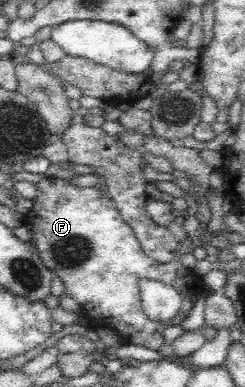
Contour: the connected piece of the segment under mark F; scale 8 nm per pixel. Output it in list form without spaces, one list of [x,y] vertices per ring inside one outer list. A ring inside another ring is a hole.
[[[54,172],[46,174],[45,178],[40,180],[37,185],[38,191],[34,198],[34,205],[24,214],[26,225],[32,229],[31,241],[40,252],[39,258],[44,265],[52,270],[54,276],[58,276],[64,281],[65,293],[82,305],[80,314],[82,322],[92,330],[98,328],[116,330],[123,342],[159,352],[159,349],[165,344],[162,336],[165,328],[169,324],[180,325],[205,290],[202,276],[195,274],[191,269],[184,268],[180,263],[182,255],[192,252],[195,247],[183,226],[176,224],[174,217],[170,216],[170,212],[174,209],[173,206],[163,199],[162,206],[152,202],[152,208],[164,208],[164,226],[177,239],[185,239],[184,245],[177,251],[175,260],[168,264],[158,264],[145,254],[139,238],[136,238],[132,227],[122,218],[116,203],[99,187],[80,187],[70,181],[68,176],[57,175]],[[143,280],[162,282],[180,294],[180,311],[170,322],[152,321],[146,317],[140,297],[140,282]]]

